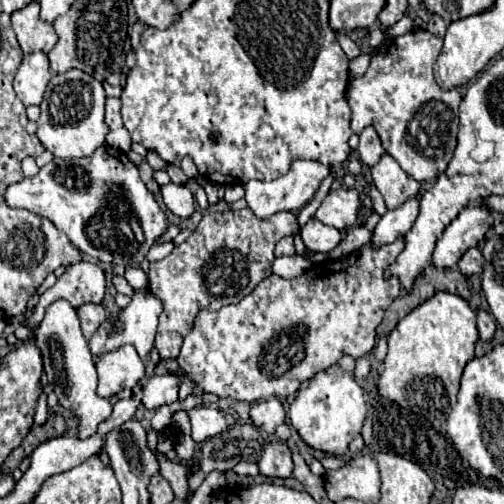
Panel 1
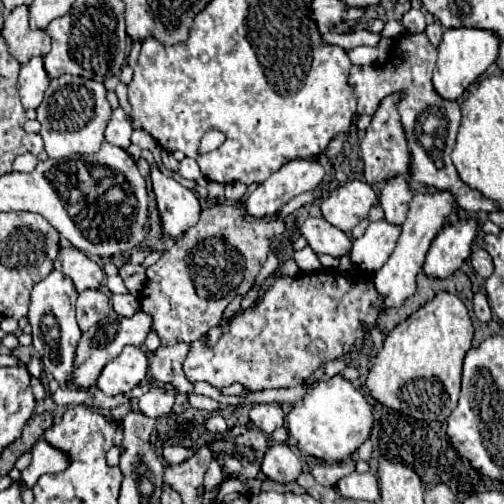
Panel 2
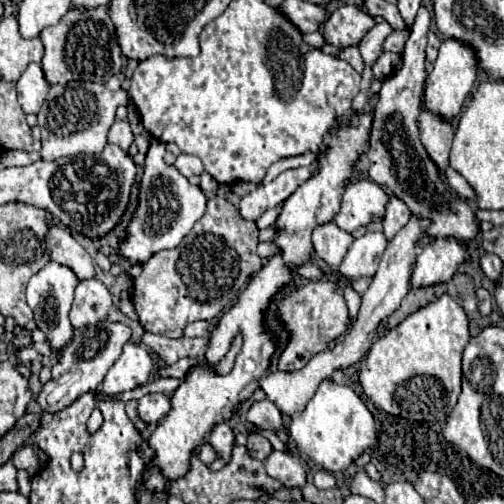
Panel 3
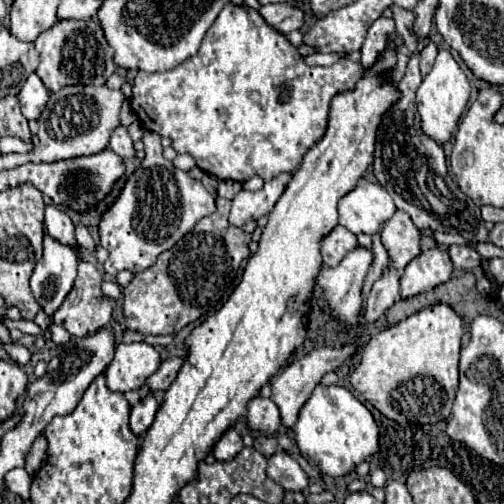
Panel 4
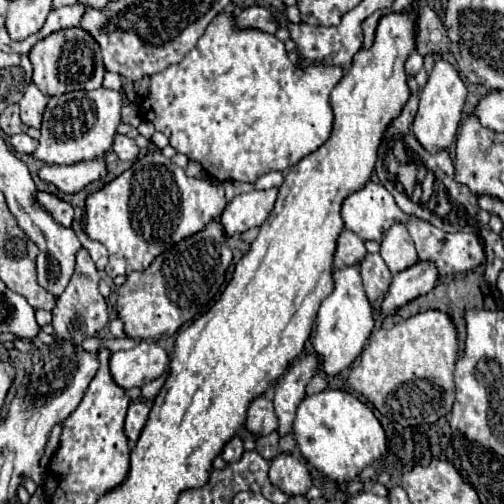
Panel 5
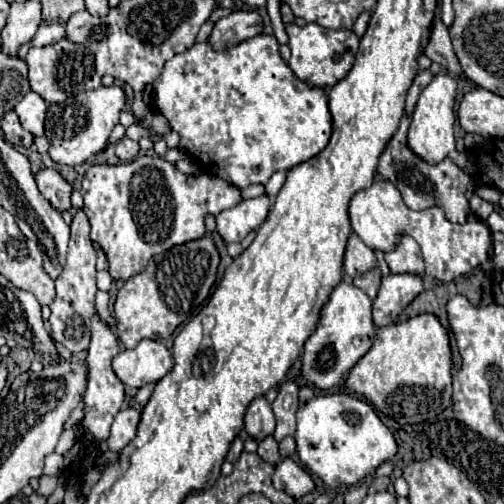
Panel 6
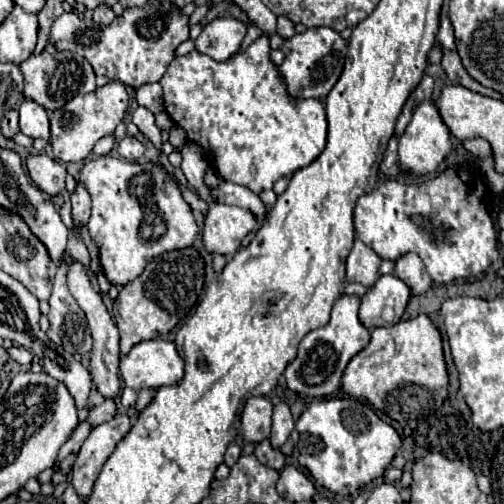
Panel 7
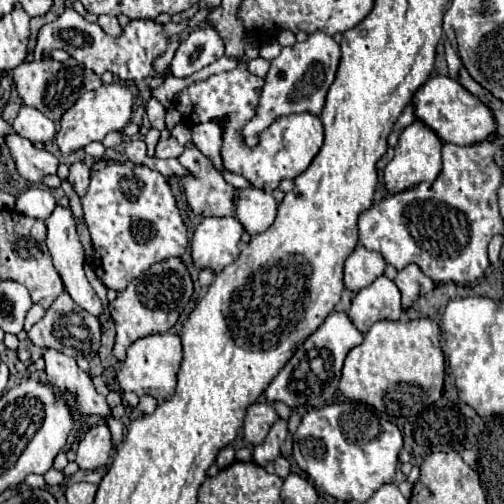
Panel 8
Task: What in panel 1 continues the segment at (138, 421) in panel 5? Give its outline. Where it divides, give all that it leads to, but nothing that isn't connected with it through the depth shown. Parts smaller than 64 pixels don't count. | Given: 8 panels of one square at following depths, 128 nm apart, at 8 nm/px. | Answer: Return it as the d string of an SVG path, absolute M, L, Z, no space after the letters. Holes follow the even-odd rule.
M152 376L144 384L142 406L148 410L156 410L164 404L172 404L178 398L180 380L176 376Z

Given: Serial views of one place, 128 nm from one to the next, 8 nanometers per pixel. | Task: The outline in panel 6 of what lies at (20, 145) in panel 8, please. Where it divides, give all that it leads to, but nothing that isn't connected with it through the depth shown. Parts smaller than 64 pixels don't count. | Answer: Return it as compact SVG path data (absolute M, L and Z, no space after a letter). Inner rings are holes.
M42 168L36 172L36 182L42 196L56 208L56 210L70 210L70 192L72 186L62 178L62 174L54 168Z

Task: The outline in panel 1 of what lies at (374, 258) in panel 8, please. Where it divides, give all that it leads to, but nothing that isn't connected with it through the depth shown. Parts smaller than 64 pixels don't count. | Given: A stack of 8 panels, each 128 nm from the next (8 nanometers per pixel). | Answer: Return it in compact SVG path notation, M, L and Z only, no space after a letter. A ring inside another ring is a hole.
M310 218L308 224L300 230L300 236L310 252L330 252L342 240L340 230L322 224L316 218Z

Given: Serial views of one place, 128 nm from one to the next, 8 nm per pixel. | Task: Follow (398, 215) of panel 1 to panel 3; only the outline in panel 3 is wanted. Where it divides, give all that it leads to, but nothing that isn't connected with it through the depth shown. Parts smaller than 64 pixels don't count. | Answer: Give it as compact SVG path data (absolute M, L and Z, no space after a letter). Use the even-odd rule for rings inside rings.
M368 232L366 236L354 240L340 264L340 270L338 270L340 276L346 280L374 276L386 246L388 246L388 240L382 232Z

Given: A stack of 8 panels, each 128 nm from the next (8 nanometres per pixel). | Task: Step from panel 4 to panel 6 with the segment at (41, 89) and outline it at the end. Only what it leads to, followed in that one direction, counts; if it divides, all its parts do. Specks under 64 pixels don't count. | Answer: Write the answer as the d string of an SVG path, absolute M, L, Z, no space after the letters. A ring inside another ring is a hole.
M28 92L18 106L14 108L20 116L20 124L32 132L32 136L44 136L44 118L46 118L46 102L36 92Z

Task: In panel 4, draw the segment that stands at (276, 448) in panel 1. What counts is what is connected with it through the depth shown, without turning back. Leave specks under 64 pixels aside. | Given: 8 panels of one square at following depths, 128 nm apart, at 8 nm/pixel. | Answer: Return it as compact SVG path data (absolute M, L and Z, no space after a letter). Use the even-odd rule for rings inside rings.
M284 450L268 458L268 478L280 484L284 490L302 492L308 488L308 476L300 464Z

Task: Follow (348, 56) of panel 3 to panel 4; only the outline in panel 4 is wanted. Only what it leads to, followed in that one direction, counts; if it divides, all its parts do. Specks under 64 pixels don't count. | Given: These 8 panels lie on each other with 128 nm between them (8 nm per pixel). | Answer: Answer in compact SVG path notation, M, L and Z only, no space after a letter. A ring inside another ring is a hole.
M314 52L314 54L306 54L306 56L302 56L304 58L304 62L308 64L308 66L330 66L330 64L334 64L336 60L340 60L342 56L336 56L336 54L322 54L322 52Z

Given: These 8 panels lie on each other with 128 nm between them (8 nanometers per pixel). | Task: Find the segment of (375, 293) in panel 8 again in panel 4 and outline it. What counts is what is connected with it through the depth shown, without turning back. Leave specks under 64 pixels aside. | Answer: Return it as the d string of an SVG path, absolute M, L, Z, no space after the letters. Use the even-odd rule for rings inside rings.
M432 248L418 254L400 276L400 298L412 298L420 292L428 292L444 282L448 282L452 272L450 256L440 250Z

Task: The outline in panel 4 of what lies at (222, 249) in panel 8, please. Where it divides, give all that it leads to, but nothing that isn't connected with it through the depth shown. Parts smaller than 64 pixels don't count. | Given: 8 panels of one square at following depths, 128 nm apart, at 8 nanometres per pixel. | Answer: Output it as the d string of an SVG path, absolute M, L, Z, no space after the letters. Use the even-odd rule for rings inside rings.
M280 174L264 184L262 190L250 192L250 190L240 190L234 200L232 200L232 210L228 216L228 222L232 226L244 226L250 218L258 220L274 208L278 198L282 196L284 188L288 186L292 174Z

